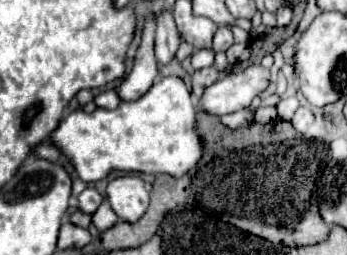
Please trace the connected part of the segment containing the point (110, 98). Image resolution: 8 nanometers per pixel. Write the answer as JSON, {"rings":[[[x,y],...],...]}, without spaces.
{"rings":[[[113,89],[103,91],[103,93],[99,93],[99,95],[95,97],[95,105],[101,107],[101,109],[113,109],[113,107],[117,107],[119,103],[121,103],[121,99],[119,99],[117,91],[113,91]]]}

